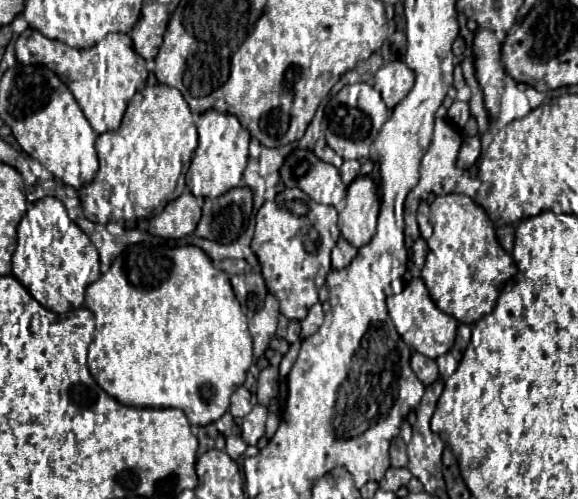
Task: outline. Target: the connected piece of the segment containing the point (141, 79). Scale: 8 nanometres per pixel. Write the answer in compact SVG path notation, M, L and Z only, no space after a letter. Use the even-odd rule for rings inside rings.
M26 28L16 38L16 58L22 64L44 64L56 74L66 76L70 92L74 94L96 134L104 134L120 126L130 98L146 84L148 78L144 60L134 52L132 38L128 34L108 34L96 46L76 50L64 42L42 36L34 28Z

